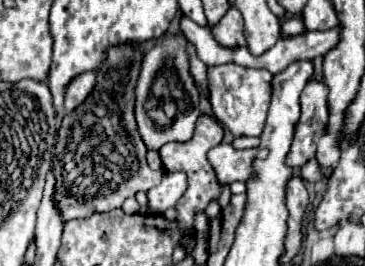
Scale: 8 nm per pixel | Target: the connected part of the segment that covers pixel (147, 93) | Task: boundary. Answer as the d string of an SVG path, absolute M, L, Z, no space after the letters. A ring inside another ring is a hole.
M182 34L168 36L156 44L142 62L142 72L136 86L134 116L144 144L158 150L166 142L186 142L192 138L194 122L200 116L200 94L188 70L188 56L184 52L186 38Z

